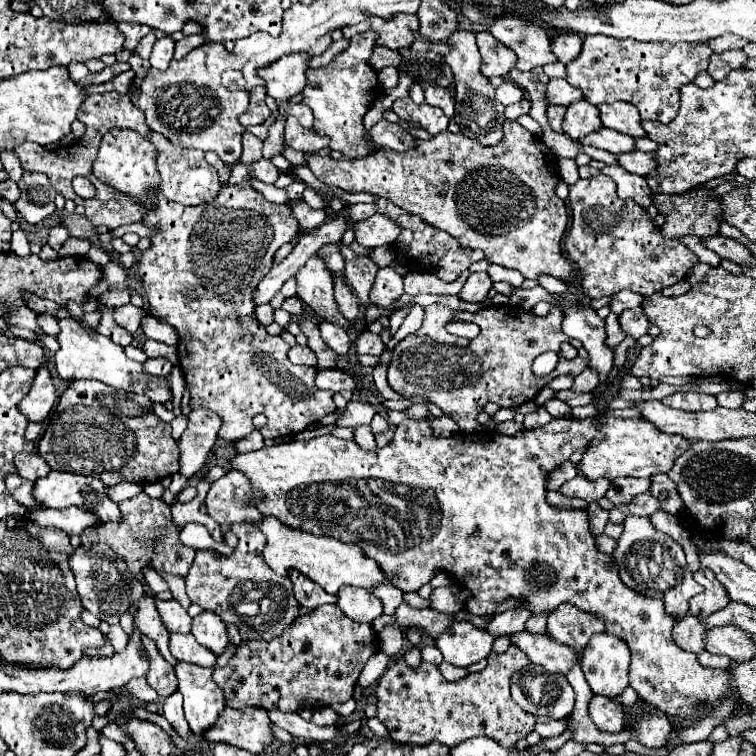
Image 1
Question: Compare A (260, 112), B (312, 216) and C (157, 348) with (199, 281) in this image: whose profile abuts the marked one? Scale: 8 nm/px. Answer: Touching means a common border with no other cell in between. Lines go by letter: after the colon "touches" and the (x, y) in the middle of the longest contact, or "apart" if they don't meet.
A: apart
B: touches (293, 217)
C: touches (177, 355)

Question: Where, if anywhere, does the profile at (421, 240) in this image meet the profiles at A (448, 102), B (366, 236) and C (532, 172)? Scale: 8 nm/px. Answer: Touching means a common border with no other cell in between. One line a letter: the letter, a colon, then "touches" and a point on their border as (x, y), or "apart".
A: apart
B: touches (395, 221)
C: touches (431, 224)

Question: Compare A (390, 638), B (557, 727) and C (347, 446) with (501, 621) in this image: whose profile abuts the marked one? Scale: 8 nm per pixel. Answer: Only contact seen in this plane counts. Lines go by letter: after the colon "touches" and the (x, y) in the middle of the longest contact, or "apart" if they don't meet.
A: apart
B: apart
C: touches (528, 609)

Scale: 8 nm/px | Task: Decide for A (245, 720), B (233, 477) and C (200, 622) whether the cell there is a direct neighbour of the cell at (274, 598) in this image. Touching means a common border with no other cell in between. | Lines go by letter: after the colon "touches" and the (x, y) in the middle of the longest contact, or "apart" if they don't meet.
A: apart
B: touches (242, 523)
C: touches (215, 615)

